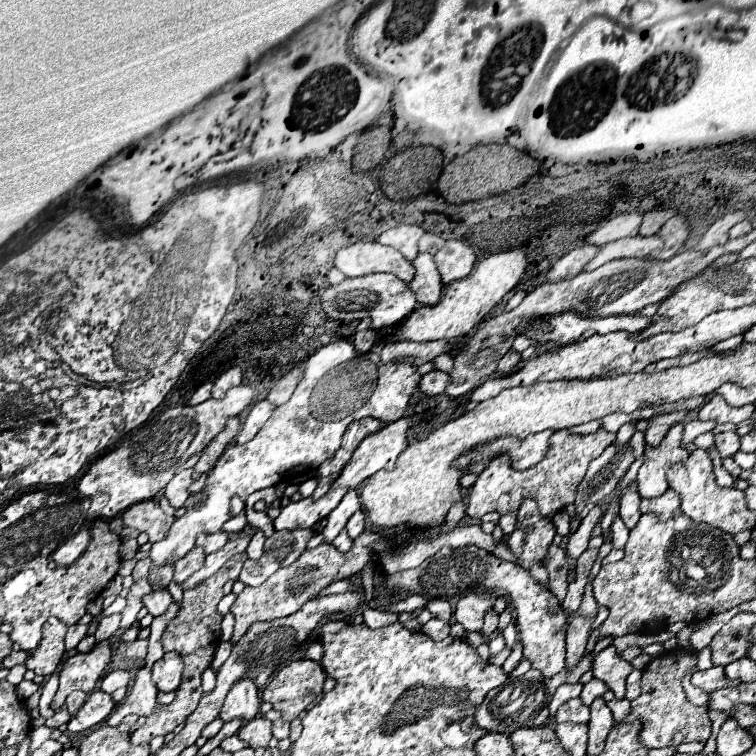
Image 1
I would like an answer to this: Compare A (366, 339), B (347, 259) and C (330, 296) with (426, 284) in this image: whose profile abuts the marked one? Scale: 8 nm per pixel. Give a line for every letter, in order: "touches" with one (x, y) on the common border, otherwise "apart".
A: apart
B: touches (414, 272)
C: touches (415, 294)

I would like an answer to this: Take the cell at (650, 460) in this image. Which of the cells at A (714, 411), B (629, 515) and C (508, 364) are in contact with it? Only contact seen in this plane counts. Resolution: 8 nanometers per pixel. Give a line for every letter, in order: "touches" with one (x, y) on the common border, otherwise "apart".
A: apart
B: touches (637, 490)
C: apart

